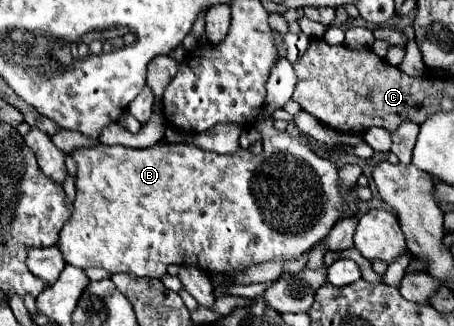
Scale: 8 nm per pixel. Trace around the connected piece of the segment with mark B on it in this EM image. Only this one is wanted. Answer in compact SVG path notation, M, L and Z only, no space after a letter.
M262 111L258 121L256 121L256 129L262 133L264 137L264 151L260 155L254 155L246 149L240 149L232 155L220 155L220 153L208 153L184 143L158 143L154 147L146 147L146 149L128 149L122 145L110 147L110 145L94 145L94 147L80 147L74 149L70 153L70 157L76 161L78 165L78 181L76 181L76 199L74 199L74 211L68 219L68 223L64 225L64 229L60 231L60 241L62 241L62 255L66 259L66 263L76 265L76 267L102 267L106 269L110 275L114 273L128 273L128 275L136 275L136 277L154 277L160 279L166 273L166 267L170 263L176 265L196 265L200 267L204 273L210 273L214 277L230 277L234 273L240 273L240 269L248 269L252 265L260 265L260 263L268 263L268 261L290 261L290 259L298 259L304 251L308 251L310 247L314 247L320 239L324 239L330 229L334 227L334 223L340 219L342 215L342 207L344 201L348 201L352 205L352 209L356 211L356 193L350 191L348 199L342 197L340 187L338 187L338 169L328 161L318 157L316 153L312 153L306 145L302 145L298 139L294 139L288 133L276 131L272 117Z

